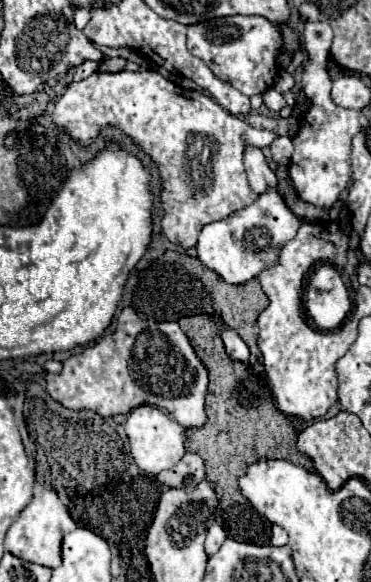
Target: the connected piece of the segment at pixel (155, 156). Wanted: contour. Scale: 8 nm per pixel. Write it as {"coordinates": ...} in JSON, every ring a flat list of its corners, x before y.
{"coordinates":[[122,70,116,74,94,72,80,82,72,82,68,90,56,100,52,122,58,130,74,138,84,148,98,138,98,132,104,126,120,128,124,136,128,136,138,148,142,148,144,154,150,156,152,162,156,164,162,182,162,192,160,192,162,232,172,244,178,244,182,248,196,246,198,234,206,224,222,220,232,212,250,206,258,198,258,194,250,190,250,184,246,180,244,162,242,162,244,148,246,146,264,148,276,138,274,132,252,128,238,116,232,116,210,96,198,90,182,90,174,82,152,70,144,70,144,72]]}

